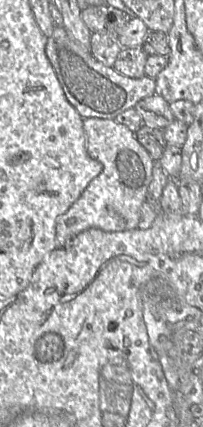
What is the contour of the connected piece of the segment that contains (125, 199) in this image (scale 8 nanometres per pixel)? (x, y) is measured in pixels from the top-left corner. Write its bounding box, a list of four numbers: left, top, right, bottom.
[57,117,155,247]

